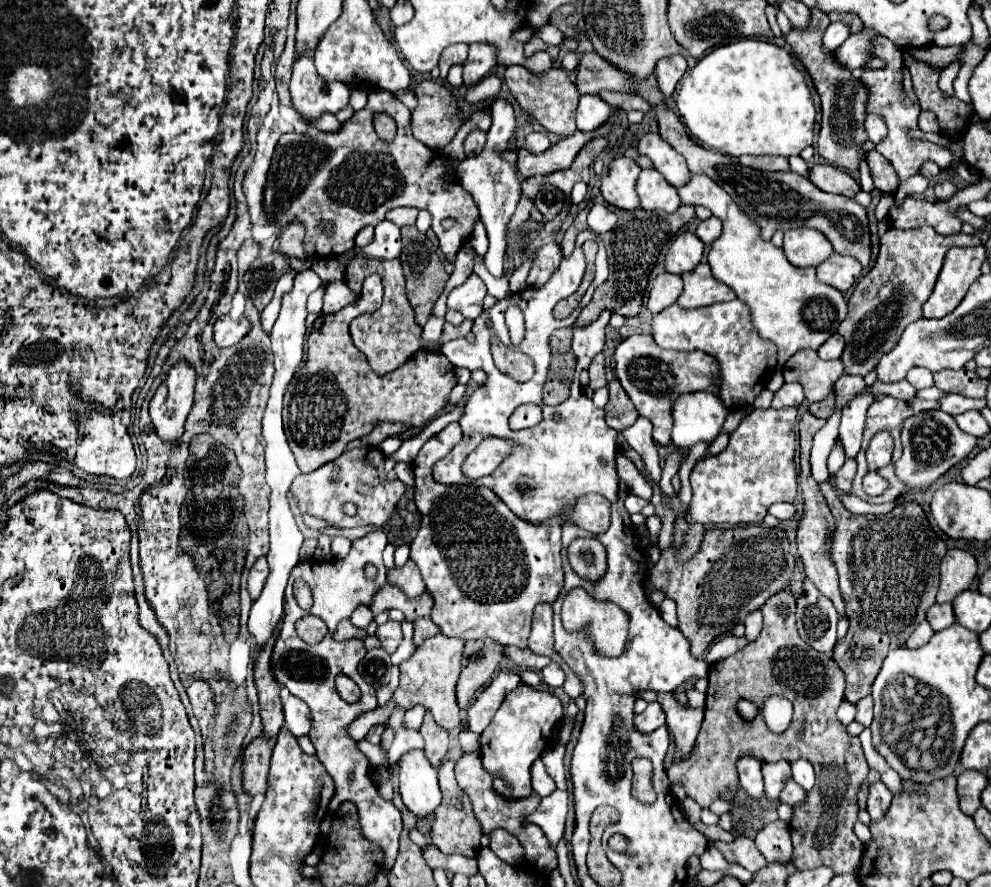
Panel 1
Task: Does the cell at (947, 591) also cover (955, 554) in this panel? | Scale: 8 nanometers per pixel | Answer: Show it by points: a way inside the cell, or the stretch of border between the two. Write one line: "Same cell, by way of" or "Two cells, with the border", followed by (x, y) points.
Same cell, by way of (954, 565)

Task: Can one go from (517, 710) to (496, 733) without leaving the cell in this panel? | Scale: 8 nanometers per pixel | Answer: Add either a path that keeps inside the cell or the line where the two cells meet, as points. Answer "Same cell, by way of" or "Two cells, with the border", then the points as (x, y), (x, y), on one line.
Same cell, by way of (512, 722)

